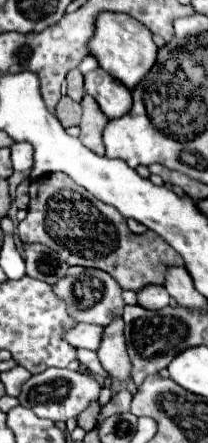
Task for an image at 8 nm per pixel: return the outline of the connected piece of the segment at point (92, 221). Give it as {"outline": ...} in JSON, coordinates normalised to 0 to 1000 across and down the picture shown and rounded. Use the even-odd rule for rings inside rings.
{"outline":[[[231,391],[144,413],[144,463],[115,499],[87,503],[87,535],[115,549],[202,549],[269,567],[327,598],[452,603],[529,616],[587,652],[663,657],[692,643],[788,643],[808,598],[875,603],[875,580],[798,544],[702,521],[654,530],[615,517],[606,494],[548,472],[442,445],[308,391]]]}

